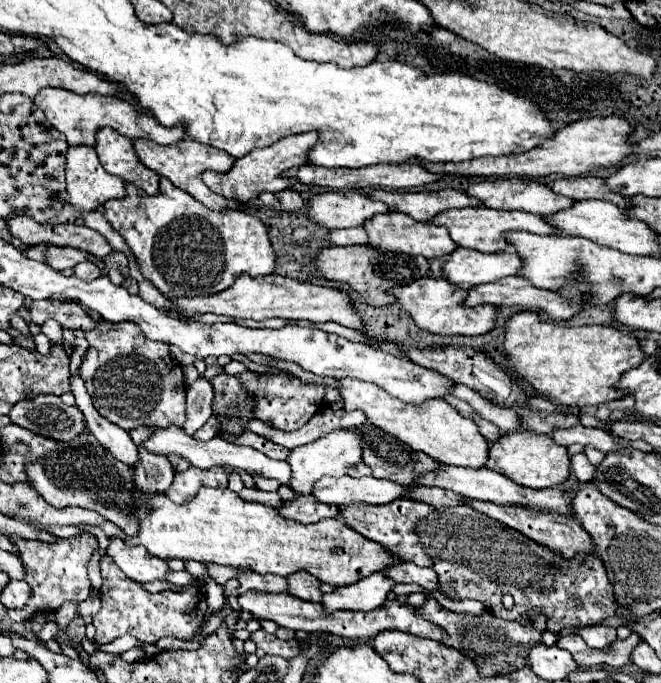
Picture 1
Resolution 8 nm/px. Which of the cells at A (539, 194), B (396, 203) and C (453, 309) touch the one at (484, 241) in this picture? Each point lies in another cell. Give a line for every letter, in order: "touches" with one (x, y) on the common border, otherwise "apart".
A: touches (515, 209)
B: touches (454, 207)
C: apart

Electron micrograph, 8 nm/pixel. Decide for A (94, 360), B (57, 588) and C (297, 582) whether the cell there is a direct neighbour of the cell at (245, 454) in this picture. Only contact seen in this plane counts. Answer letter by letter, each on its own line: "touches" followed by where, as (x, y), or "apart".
A: touches (168, 426)
B: apart
C: apart

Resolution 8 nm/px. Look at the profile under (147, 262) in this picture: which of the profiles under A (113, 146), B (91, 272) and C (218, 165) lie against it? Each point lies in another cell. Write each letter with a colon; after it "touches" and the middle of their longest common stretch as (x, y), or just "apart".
A: touches (143, 189)
B: apart
C: touches (196, 198)

